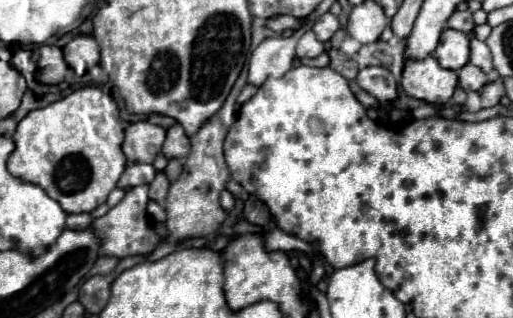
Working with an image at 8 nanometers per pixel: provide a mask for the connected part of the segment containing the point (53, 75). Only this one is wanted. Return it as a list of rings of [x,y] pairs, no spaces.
[[[39,47],[41,59],[37,69],[37,79],[45,85],[57,85],[63,81],[67,73],[67,63],[63,61],[63,53],[59,47]]]

